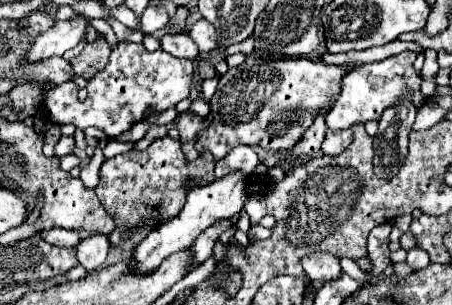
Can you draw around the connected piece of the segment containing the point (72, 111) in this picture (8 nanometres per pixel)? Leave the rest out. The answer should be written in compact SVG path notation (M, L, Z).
M119 42L119 46L111 52L109 64L105 70L97 72L93 80L89 80L87 92L89 96L85 100L77 98L77 85L75 82L67 82L61 86L53 86L41 94L41 114L45 120L53 124L73 124L77 128L89 128L95 126L103 130L107 136L115 138L123 134L125 130L131 128L135 120L141 120L145 114L145 108L151 106L153 112L161 112L169 106L175 106L179 100L187 98L191 92L191 82L193 82L193 62L185 62L183 58L173 58L171 54L165 54L163 50L157 52L147 52L143 44L131 44L131 42Z

